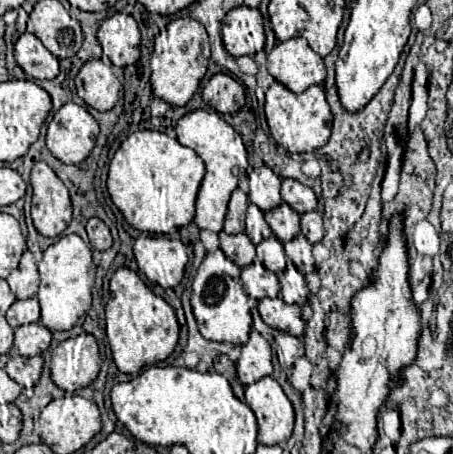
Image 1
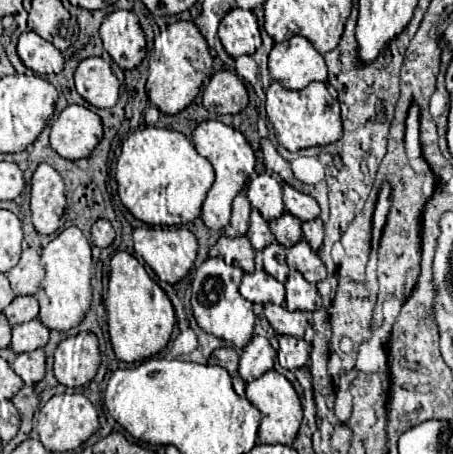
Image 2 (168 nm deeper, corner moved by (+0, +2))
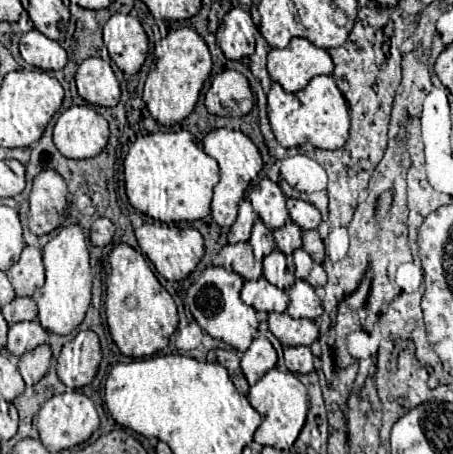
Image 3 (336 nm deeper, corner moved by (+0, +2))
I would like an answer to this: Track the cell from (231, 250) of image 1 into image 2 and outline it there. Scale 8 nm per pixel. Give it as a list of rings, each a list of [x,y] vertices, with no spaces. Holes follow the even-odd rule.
[[[222,236],[218,240],[216,248],[218,248],[218,252],[226,264],[234,264],[234,266],[242,268],[244,272],[254,272],[256,252],[246,236],[240,236],[240,238]]]

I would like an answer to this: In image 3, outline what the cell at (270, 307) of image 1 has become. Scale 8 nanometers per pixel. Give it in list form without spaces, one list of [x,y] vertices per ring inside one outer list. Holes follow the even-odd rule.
[[[286,312],[268,314],[270,332],[286,346],[310,346],[318,338],[318,326],[308,318],[290,318]]]

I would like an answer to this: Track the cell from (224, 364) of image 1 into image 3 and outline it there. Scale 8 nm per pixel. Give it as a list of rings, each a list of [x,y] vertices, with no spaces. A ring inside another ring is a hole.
[[[232,348],[230,350],[216,350],[216,362],[222,364],[228,370],[236,390],[240,394],[248,394],[248,382],[246,382],[242,370],[240,370],[240,356],[238,356],[238,352],[232,350]]]

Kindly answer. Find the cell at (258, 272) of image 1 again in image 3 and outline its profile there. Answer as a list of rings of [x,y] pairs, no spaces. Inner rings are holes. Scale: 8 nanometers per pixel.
[[[264,276],[258,280],[246,280],[242,288],[242,302],[264,312],[286,312],[288,294],[272,286]]]

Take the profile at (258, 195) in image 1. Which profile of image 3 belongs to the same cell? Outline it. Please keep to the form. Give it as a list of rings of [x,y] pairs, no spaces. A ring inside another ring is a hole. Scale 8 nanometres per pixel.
[[[262,178],[250,192],[250,202],[254,206],[254,212],[262,218],[262,222],[274,230],[286,224],[290,220],[286,210],[286,196],[280,190],[280,186],[268,178]]]

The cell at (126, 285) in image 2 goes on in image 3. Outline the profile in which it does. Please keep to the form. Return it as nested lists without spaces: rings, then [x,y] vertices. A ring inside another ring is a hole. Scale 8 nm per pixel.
[[[118,244],[110,254],[110,276],[106,278],[108,330],[122,354],[146,358],[162,350],[178,326],[178,312],[172,296],[158,282],[146,258],[128,244]]]

